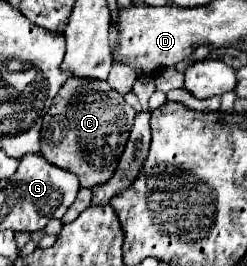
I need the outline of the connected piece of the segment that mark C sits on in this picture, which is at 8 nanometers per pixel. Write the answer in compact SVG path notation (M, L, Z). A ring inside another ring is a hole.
M71 77L55 95L49 113L43 117L41 155L61 169L73 171L81 187L105 183L125 147L133 125L135 109L125 103L123 95L109 87L107 81L89 77Z

